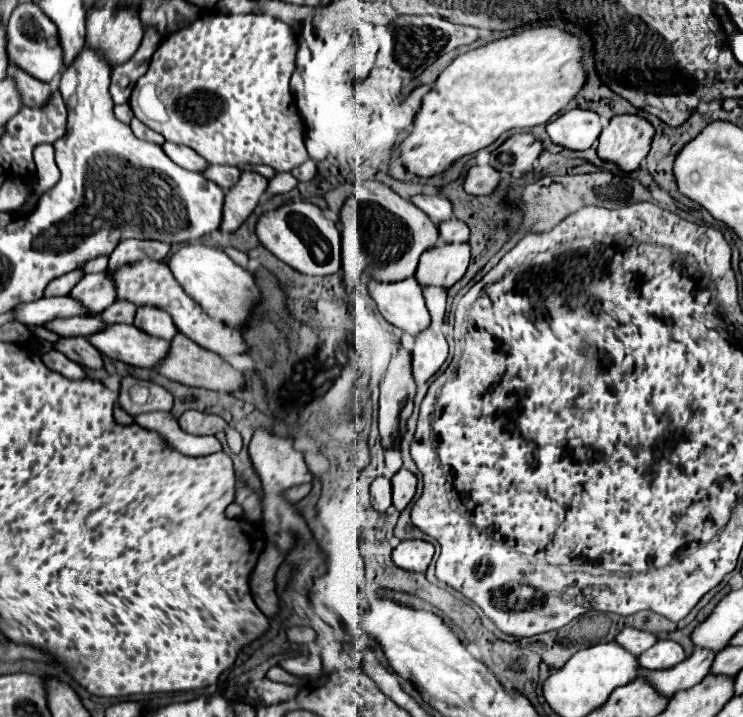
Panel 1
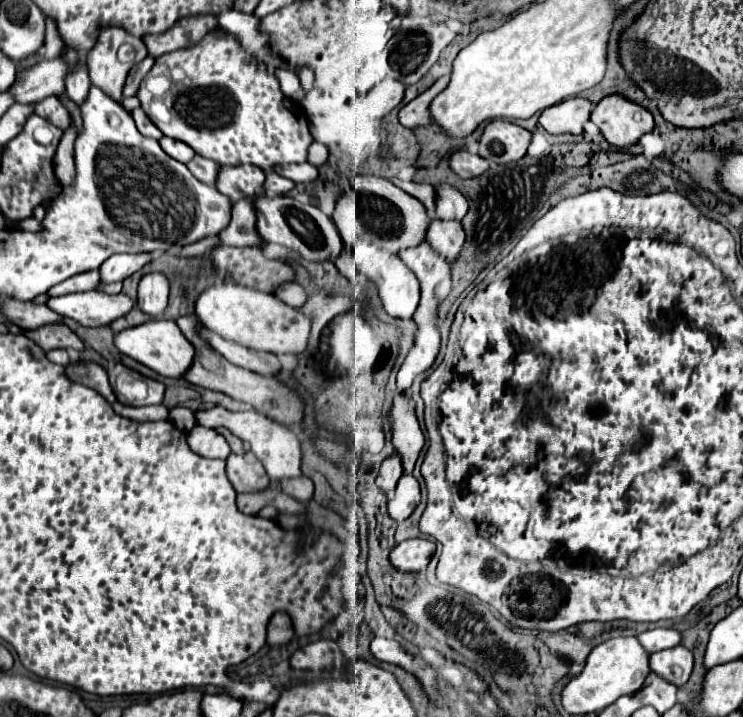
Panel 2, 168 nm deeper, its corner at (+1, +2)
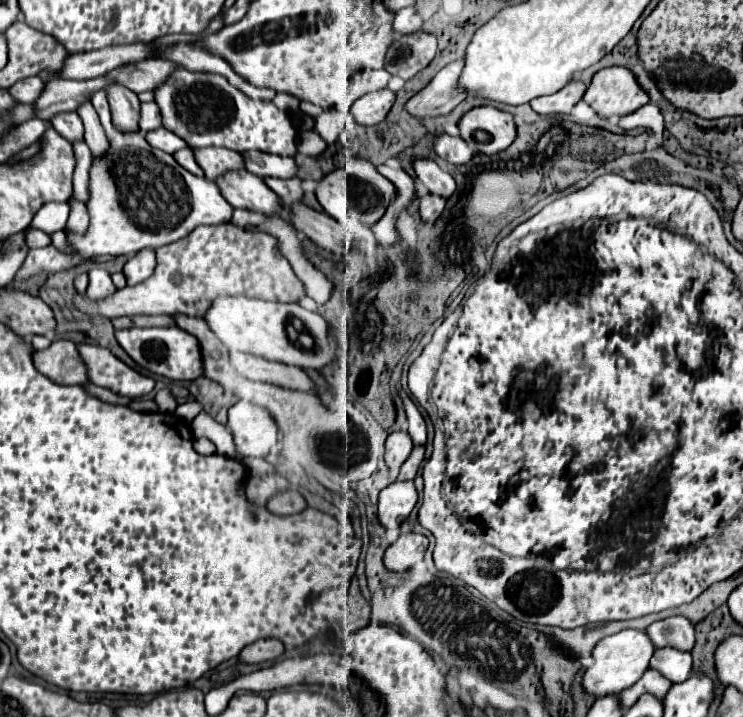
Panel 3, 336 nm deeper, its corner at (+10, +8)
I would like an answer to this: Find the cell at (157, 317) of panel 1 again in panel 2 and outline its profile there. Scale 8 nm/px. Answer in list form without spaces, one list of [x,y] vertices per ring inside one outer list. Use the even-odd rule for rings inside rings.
[[[149,272],[139,280],[139,294],[137,294],[139,310],[151,314],[153,318],[161,318],[167,308],[169,298],[169,280],[161,272]]]

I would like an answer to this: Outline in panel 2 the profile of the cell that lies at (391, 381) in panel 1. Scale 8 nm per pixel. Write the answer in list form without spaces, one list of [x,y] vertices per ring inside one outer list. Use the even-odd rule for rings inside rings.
[[[409,392],[395,396],[389,416],[393,422],[395,452],[403,460],[405,474],[411,474],[415,468],[415,462],[425,446],[425,436],[421,432],[415,412],[413,412],[413,402],[409,398]]]

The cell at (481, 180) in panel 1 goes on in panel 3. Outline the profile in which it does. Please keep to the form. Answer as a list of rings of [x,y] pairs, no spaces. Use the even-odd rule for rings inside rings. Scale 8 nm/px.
[[[442,134],[438,138],[434,150],[442,160],[456,164],[456,166],[468,164],[474,156],[474,150],[462,138],[454,138],[454,136],[448,136],[448,134]]]

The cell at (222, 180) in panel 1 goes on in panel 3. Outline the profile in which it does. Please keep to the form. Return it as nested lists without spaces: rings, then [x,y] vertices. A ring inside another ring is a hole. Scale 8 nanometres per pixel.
[[[182,148],[180,152],[174,154],[174,158],[176,158],[176,162],[178,162],[182,168],[186,168],[188,172],[192,172],[192,174],[196,174],[196,176],[204,176],[202,168],[198,166],[198,162],[196,162],[196,158],[194,158],[194,150],[192,150],[192,148]]]

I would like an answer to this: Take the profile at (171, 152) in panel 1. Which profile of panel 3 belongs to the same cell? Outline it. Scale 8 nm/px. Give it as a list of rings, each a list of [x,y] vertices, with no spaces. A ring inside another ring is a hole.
[[[158,128],[156,132],[148,132],[146,138],[154,148],[160,148],[160,150],[164,150],[168,154],[174,154],[174,152],[178,152],[178,150],[182,150],[186,146],[186,142],[180,136],[168,132],[166,128]]]

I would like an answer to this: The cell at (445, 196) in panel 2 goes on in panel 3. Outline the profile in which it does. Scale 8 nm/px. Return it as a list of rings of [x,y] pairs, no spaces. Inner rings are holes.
[[[416,160],[414,170],[430,194],[450,198],[456,192],[454,178],[448,172],[444,172],[434,160]]]

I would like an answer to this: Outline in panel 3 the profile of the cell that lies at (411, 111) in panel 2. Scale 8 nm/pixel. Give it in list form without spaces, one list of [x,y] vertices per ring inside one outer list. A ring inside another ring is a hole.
[[[462,60],[444,66],[426,88],[414,94],[406,102],[406,112],[414,118],[434,118],[444,116],[454,110],[464,98],[464,90],[458,88],[458,76],[462,72]]]

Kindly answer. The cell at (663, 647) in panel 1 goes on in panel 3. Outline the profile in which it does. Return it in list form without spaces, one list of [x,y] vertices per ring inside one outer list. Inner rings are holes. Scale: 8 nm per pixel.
[[[658,648],[650,660],[650,666],[670,682],[684,682],[690,676],[692,656],[690,652],[676,648]]]

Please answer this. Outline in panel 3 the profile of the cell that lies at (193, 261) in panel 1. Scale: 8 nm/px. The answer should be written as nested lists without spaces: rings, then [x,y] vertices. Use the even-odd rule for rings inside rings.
[[[220,296],[210,304],[210,308],[204,314],[204,320],[208,328],[220,338],[220,342],[226,344],[226,348],[230,350],[252,352],[268,360],[280,360],[284,364],[292,364],[298,368],[314,368],[314,370],[330,364],[338,356],[336,344],[328,340],[328,324],[324,322],[324,318],[316,312],[304,310],[298,304],[266,302],[266,300],[256,300],[256,298],[246,298],[246,296]],[[296,324],[300,326],[300,330],[292,330]]]

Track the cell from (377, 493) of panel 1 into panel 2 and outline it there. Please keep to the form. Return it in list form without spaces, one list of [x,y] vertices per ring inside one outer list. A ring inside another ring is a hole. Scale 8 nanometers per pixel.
[[[395,452],[393,456],[385,458],[377,476],[377,486],[385,492],[391,494],[399,482],[399,478],[403,476],[403,464],[401,464],[401,456]]]

